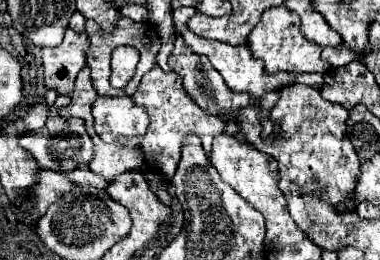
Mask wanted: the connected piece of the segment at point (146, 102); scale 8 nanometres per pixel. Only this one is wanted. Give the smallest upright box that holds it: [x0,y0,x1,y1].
[132,65,226,179]

